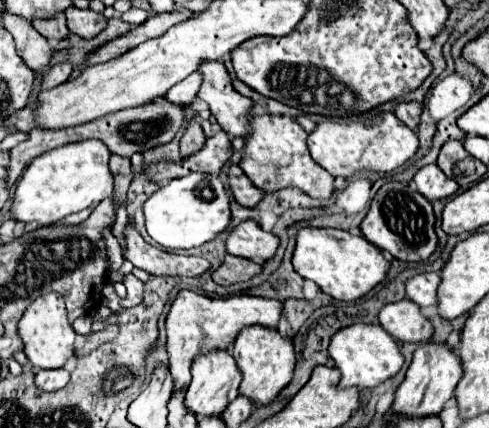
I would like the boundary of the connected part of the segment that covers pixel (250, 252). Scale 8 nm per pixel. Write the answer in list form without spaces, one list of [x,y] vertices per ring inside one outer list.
[[[246,220],[230,232],[226,240],[226,250],[232,256],[266,262],[276,254],[278,244],[280,240],[274,234],[264,232],[254,220]]]

